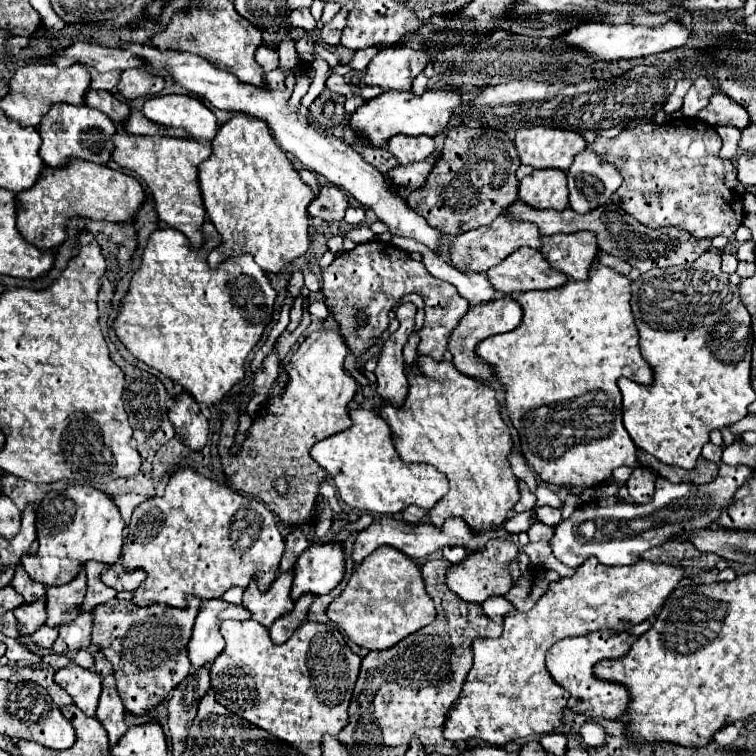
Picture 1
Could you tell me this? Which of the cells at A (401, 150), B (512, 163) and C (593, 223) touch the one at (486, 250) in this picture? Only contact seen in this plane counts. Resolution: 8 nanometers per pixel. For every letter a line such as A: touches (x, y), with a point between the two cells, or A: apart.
A: apart
B: touches (478, 227)
C: touches (524, 222)

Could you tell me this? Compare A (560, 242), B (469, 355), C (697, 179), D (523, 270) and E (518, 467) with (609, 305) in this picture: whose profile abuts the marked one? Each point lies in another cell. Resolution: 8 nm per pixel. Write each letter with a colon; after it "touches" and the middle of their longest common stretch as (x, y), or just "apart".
A: touches (588, 274)
B: touches (495, 335)
C: apart
D: touches (542, 289)
E: touches (530, 466)

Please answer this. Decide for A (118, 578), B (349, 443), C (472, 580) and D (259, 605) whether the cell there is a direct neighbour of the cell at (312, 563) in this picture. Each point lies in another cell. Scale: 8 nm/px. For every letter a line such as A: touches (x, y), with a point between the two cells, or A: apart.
A: apart
B: apart
C: apart
D: touches (291, 587)

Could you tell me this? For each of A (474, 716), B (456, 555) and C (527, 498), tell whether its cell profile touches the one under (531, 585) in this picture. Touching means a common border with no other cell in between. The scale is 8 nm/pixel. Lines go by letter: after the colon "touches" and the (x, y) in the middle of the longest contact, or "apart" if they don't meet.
A: touches (538, 598)
B: apart
C: apart

